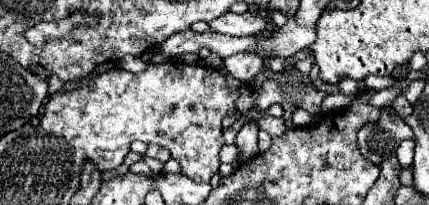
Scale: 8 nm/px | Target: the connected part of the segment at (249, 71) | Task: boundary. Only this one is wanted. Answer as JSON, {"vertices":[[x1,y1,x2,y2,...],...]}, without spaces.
{"vertices":[[239,52,239,54,225,58,225,66,233,78,237,78,245,84,245,82,251,82,255,78,255,74,261,70,263,62,253,52]]}

